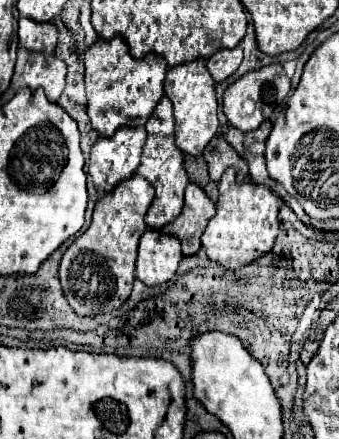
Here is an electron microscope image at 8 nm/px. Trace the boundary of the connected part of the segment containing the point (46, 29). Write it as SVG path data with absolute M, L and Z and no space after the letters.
M20 18L18 22L18 38L20 46L26 48L28 52L40 52L40 54L54 54L56 40L58 40L58 30L54 24L38 24L32 22L30 18Z

